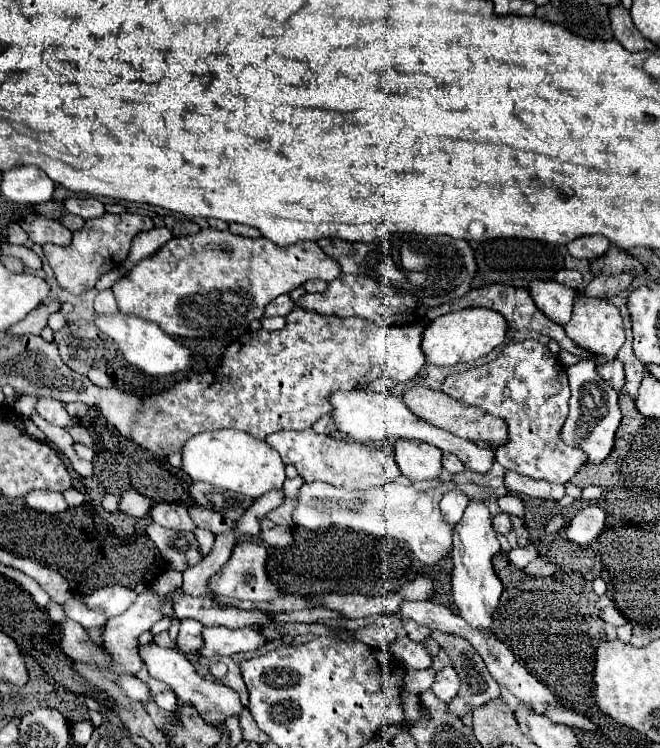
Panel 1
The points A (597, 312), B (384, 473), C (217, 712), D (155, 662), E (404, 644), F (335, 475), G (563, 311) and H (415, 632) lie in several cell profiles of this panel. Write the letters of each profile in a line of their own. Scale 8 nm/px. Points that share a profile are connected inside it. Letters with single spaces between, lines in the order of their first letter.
A
B F
C D
E
G
H

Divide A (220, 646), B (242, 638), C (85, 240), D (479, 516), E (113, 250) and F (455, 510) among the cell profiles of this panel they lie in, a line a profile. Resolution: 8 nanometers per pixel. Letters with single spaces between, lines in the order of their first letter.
A B
C E
D
F

